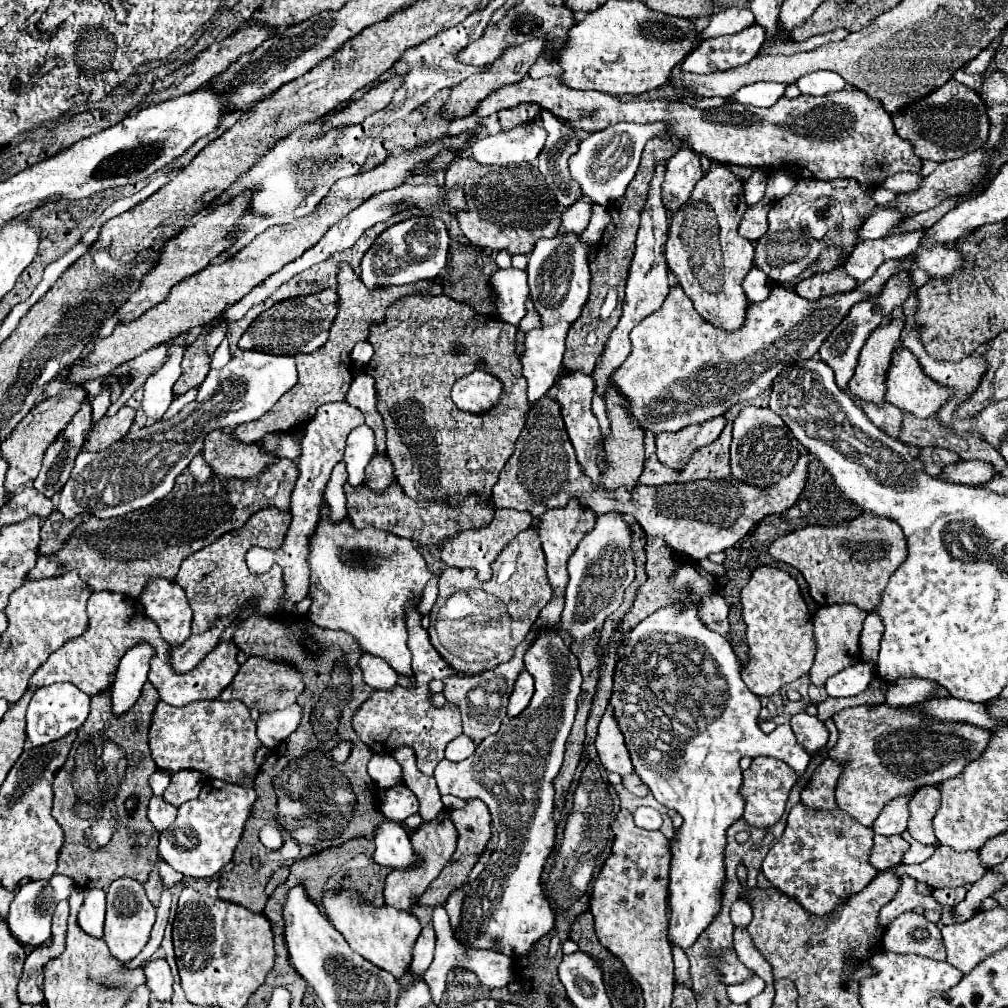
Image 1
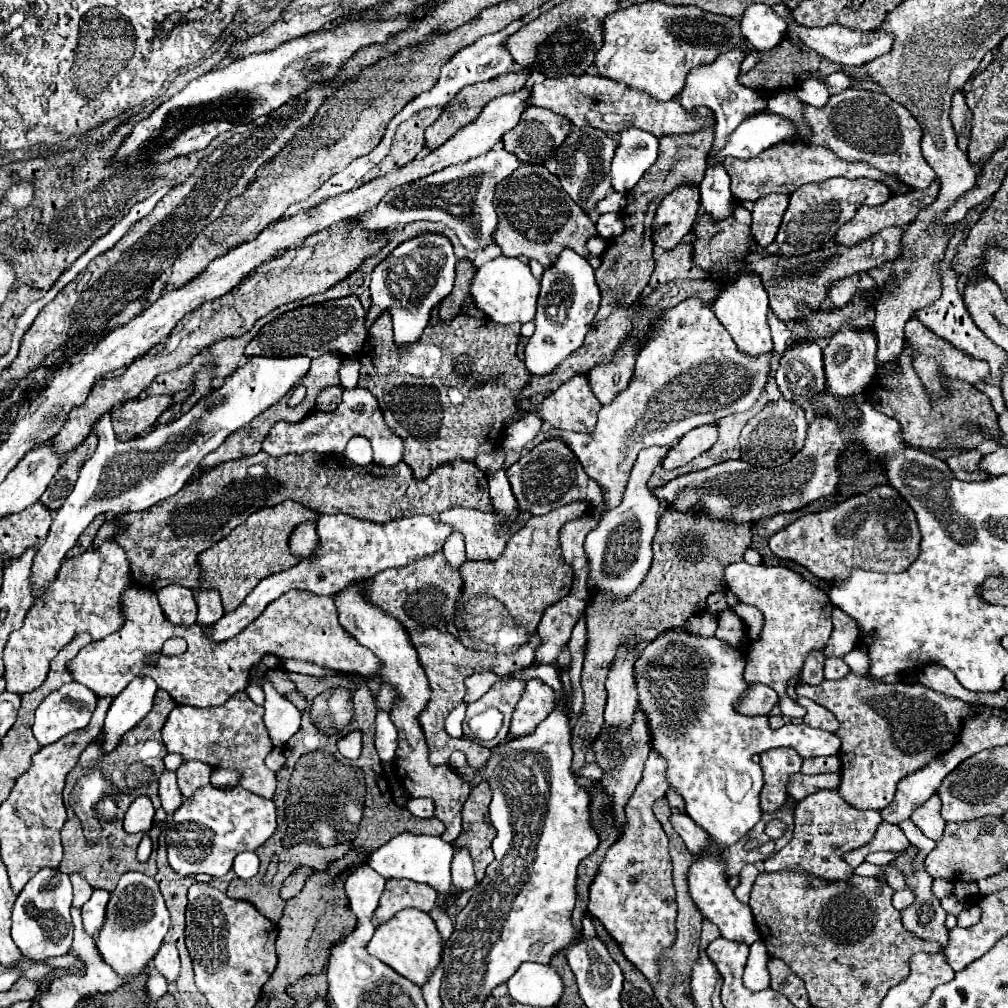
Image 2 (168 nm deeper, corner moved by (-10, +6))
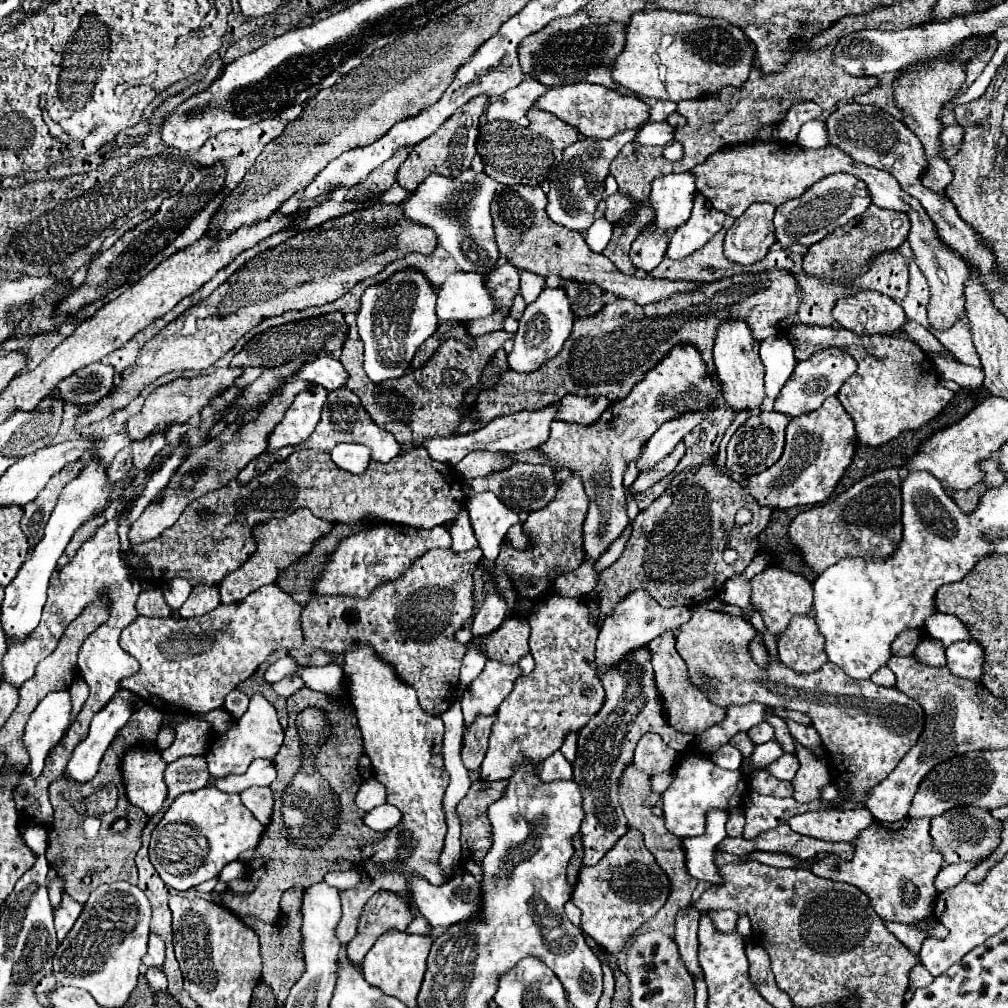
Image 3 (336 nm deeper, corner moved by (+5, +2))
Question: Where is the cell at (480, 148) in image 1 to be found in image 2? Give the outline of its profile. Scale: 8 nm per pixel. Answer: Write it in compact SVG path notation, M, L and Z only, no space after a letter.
M500 149L500 151L490 151L490 153L484 153L484 155L478 155L474 157L472 161L466 161L464 165L452 165L452 167L446 167L438 173L432 173L424 179L418 179L414 183L408 183L408 185L402 185L402 187L396 187L392 189L376 207L376 211L368 211L364 215L358 217L358 223L370 231L382 231L382 229L392 229L396 225L408 225L412 221L440 221L444 223L446 227L450 227L460 243L468 249L468 251L480 251L480 249L486 249L488 245L492 245L492 233L496 231L496 225L498 225L498 215L494 211L494 193L496 193L496 185L500 181L504 181L508 175L514 173L514 169L518 167L518 157Z

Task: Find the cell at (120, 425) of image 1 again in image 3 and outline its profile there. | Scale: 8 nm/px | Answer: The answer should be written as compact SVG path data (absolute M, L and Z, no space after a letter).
M229 367L229 369L217 369L209 375L199 375L199 377L193 377L193 379L175 379L167 385L161 385L153 393L149 393L149 397L143 403L143 409L137 415L127 419L125 431L129 433L131 439L143 439L145 435L149 435L157 429L169 427L173 423L189 423L193 417L197 417L201 413L201 409L205 405L209 405L209 401L217 393L231 387L239 375L241 375L241 369L231 369Z

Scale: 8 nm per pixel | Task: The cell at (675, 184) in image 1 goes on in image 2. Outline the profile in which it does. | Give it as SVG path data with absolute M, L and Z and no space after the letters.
M680 185L676 193L670 193L656 211L652 223L652 241L662 251L676 247L682 237L692 229L698 217L700 193L698 187Z

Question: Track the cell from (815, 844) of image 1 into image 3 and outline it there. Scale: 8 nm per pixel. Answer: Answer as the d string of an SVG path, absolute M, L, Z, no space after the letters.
M794 738L793 741L795 753L797 753L799 761L801 761L801 769L797 771L797 775L791 781L793 787L795 787L793 799L795 801L819 799L821 797L821 789L831 783L827 765L825 765L825 761L817 761L815 757L809 757L809 751Z

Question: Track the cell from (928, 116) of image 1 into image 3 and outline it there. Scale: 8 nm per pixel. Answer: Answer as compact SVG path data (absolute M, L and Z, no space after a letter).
M957 123L955 125L949 125L949 127L945 127L941 131L941 143L945 145L945 157L947 159L951 159L959 151L961 139L963 139L963 129L957 127Z

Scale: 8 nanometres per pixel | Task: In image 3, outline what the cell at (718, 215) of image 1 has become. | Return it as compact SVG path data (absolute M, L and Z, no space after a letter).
M725 319L717 325L715 333L715 345L713 345L713 359L717 377L723 383L723 397L725 403L731 405L735 411L741 409L755 409L763 397L763 375L765 367L761 363L761 357L757 353L757 339L753 337L749 323L745 319Z

